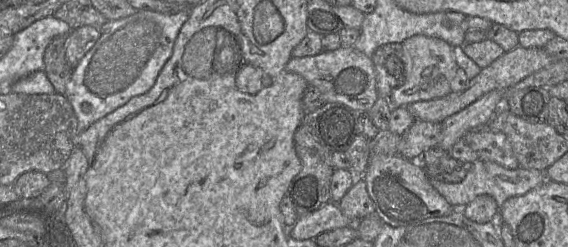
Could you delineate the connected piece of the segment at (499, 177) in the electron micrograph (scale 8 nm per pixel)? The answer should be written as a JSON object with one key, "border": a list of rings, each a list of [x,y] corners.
{"border":[[[477,159],[468,165],[465,178],[459,183],[448,183],[430,178],[431,185],[448,201],[454,209],[462,209],[480,195],[492,196],[499,208],[503,203],[514,196],[521,196],[541,186],[548,179],[546,172],[536,169],[507,169],[495,162]]]}

